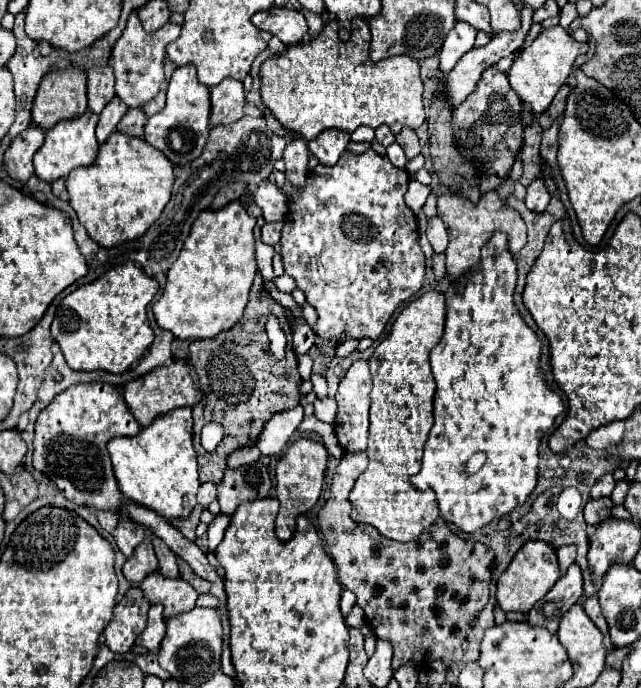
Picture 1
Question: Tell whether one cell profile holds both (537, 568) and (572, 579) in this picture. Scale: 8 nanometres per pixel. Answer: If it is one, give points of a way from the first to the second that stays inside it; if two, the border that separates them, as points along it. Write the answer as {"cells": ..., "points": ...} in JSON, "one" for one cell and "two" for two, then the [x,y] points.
{"cells":"two","points":[[526,615],[551,590],[562,575]]}

